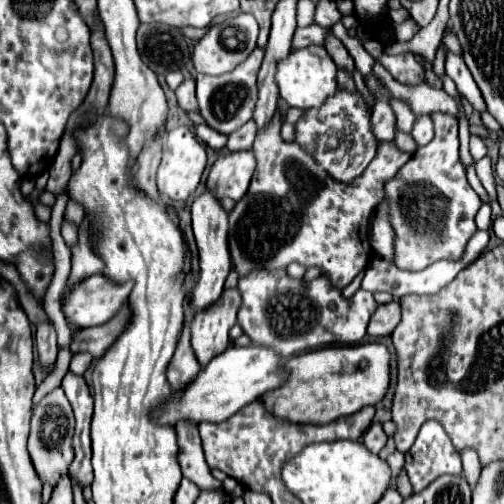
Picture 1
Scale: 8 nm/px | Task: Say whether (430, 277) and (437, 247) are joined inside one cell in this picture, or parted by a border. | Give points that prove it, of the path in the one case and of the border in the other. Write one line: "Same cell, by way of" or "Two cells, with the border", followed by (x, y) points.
Two cells, with the border (394, 263), (401, 270), (418, 272), (442, 259), (461, 259), (461, 256), (464, 255), (465, 246), (478, 230)

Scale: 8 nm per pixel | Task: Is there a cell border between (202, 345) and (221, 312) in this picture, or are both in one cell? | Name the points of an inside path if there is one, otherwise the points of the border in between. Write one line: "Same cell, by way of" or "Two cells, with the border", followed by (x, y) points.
Same cell, by way of (208, 334), (206, 323)

